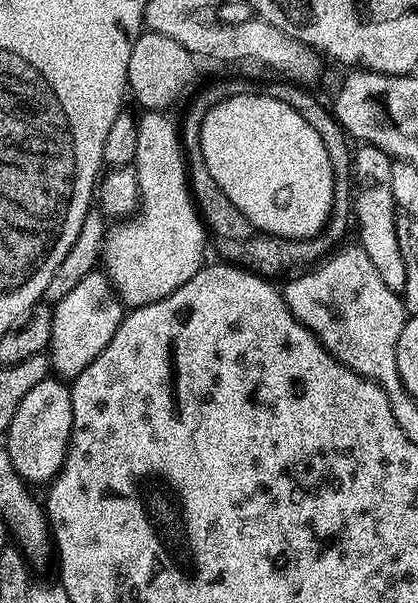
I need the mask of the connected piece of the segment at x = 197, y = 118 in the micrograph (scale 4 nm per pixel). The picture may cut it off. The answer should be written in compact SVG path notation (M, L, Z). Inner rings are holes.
M214 80L207 88L199 87L196 95L189 101L190 109L186 112L186 121L180 124L180 139L182 150L186 158L186 179L190 181L190 195L194 198L194 206L202 217L202 223L217 238L248 238L255 235L256 230L244 213L216 186L216 178L212 178L208 170L208 162L204 162L202 153L202 123L213 104L219 104L228 96L237 96L239 92L257 92L260 85L254 80ZM195 99L195 100L194 100ZM194 100L194 101L193 101Z

